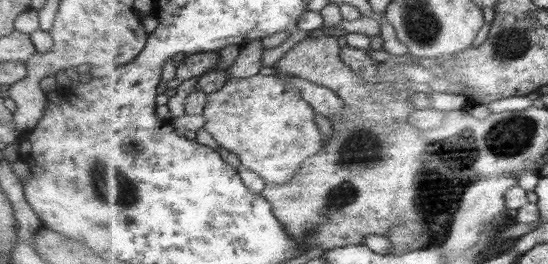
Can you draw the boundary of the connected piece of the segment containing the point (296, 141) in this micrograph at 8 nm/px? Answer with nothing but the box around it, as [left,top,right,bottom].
[204,74,326,184]

